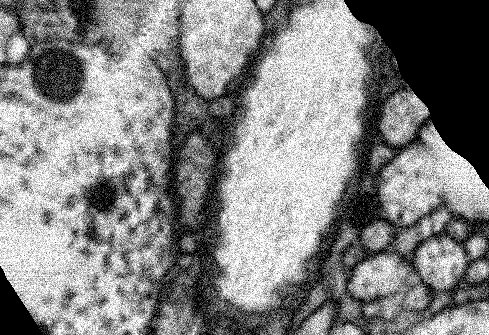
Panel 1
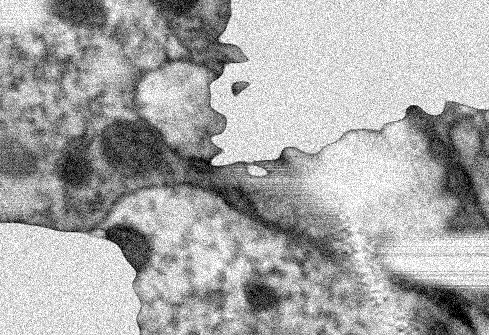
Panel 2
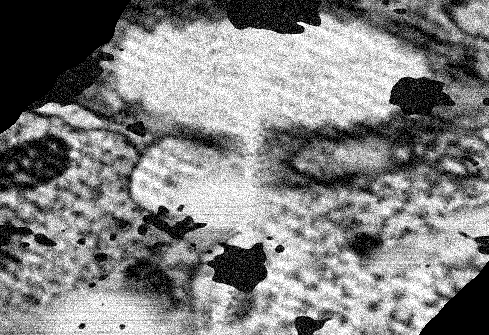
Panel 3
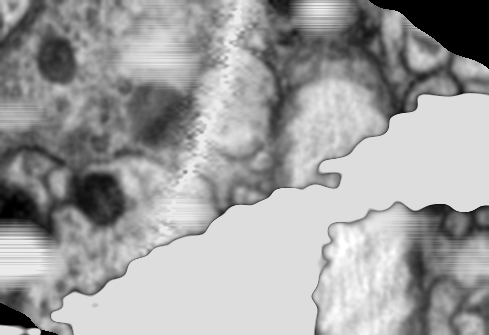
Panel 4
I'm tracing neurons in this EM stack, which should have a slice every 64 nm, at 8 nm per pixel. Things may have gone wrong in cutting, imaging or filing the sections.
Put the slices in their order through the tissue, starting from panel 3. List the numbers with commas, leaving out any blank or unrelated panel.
3, 1, 2, 4

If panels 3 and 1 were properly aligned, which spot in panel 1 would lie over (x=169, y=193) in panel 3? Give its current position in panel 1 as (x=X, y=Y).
(x=205, y=13)

